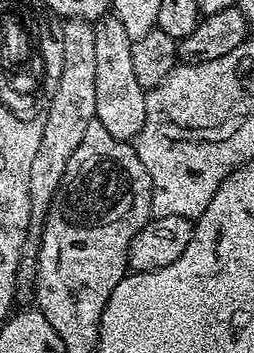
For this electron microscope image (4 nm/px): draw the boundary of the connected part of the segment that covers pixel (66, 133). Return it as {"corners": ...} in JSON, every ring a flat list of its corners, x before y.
{"corners":[[68,19,61,24,60,38,64,41,64,66,60,72,60,85,56,93,49,96,50,108,42,119,40,149,32,160,32,169,28,175,30,189,30,224,22,250,22,260,16,273,16,299,19,304,31,302,38,281,38,247,42,244,42,224,54,204,54,194,60,189,64,169,76,153,76,145,84,138,88,125,96,122,96,33,94,23,84,19]]}

